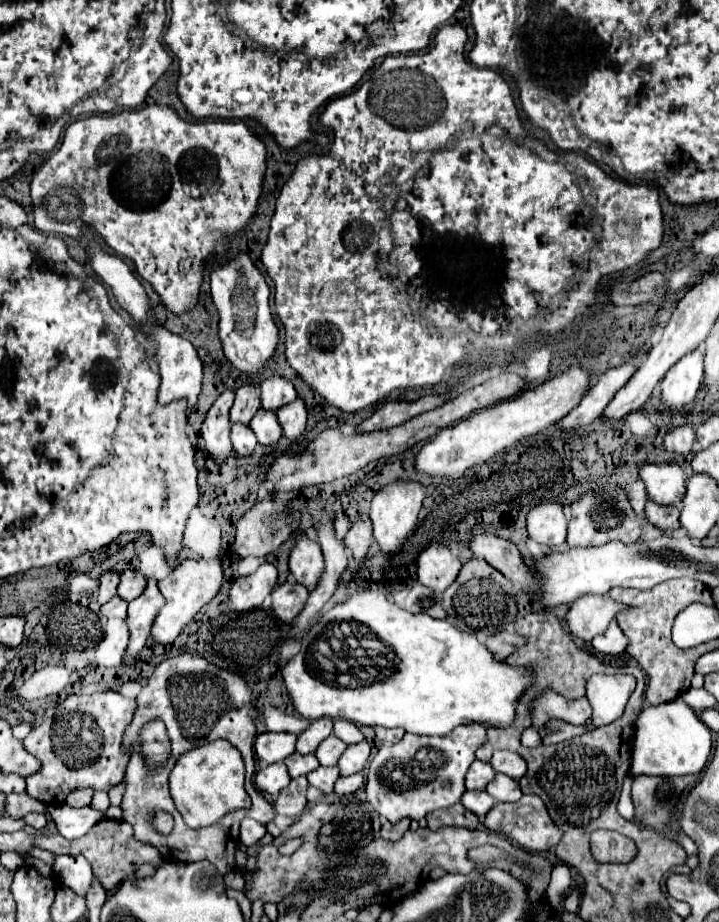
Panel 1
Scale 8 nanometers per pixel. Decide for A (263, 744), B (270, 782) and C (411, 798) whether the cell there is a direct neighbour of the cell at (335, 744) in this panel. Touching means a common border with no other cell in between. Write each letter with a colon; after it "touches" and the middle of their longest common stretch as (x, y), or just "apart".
A: apart
B: apart
C: apart

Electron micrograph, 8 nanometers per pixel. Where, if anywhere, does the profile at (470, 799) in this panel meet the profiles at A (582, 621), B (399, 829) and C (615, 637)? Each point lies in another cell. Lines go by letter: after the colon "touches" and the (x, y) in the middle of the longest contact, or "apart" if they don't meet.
A: apart
B: apart
C: apart

